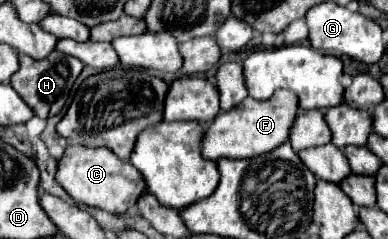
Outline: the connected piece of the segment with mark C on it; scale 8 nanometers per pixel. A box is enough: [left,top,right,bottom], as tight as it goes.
[56,146,146,214]

